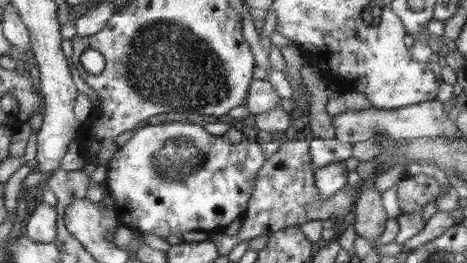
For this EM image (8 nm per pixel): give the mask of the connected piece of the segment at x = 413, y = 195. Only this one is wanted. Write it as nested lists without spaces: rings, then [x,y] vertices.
[[[417,175],[402,176],[393,179],[398,208],[401,213],[421,212],[427,203],[431,203],[442,194],[442,185],[435,181],[433,176]]]

